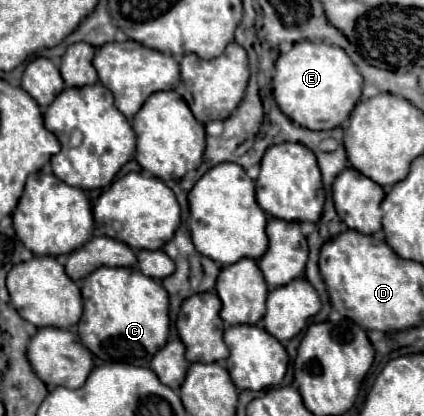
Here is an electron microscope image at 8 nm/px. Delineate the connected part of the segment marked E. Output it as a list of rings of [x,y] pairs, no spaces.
[[[298,41],[288,53],[280,53],[272,87],[274,99],[286,117],[306,129],[322,131],[334,129],[350,117],[360,99],[362,81],[360,71],[344,49],[322,41]]]

